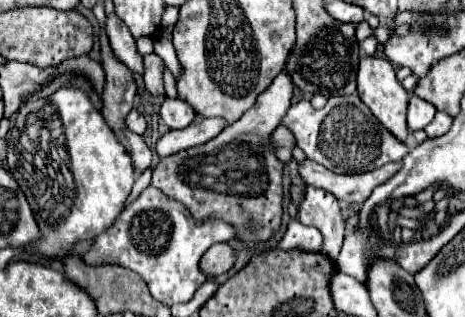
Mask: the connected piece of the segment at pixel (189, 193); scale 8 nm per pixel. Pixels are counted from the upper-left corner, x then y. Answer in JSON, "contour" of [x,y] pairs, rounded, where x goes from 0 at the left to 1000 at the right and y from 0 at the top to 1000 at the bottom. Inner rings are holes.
{"contour":[[[609,218],[583,262],[578,281],[570,281],[548,331],[501,394],[488,394],[467,432],[458,432],[454,445],[411,464],[411,470],[394,470],[385,483],[372,483],[363,495],[351,495],[338,527],[329,533],[329,590],[342,590],[359,621],[389,634],[415,691],[475,691],[492,710],[501,710],[505,722],[505,754],[527,767],[540,785],[557,785],[566,779],[604,716],[604,678],[609,678],[609,514],[596,502],[591,470],[587,470],[587,413],[604,394],[609,369],[617,363],[617,350],[626,344],[626,306],[634,287],[634,262],[622,243],[622,230]],[[535,691],[544,691],[544,703],[553,703],[548,729],[527,722]]]}

